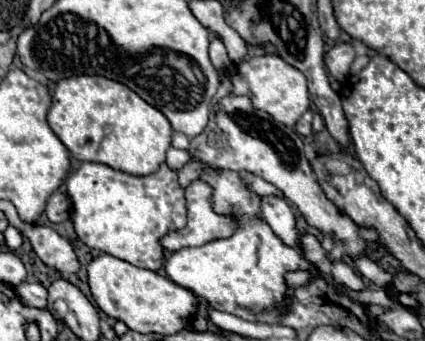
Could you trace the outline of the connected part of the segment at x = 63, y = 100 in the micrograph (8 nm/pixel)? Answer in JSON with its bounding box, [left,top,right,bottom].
[48,75,172,175]

